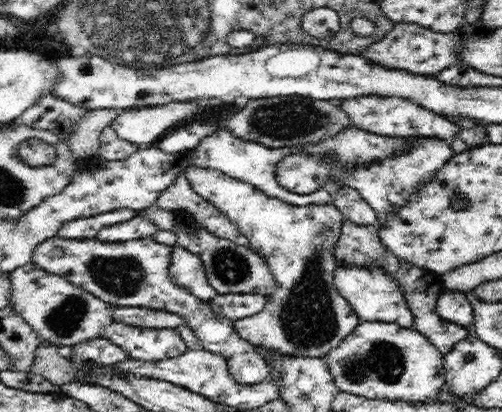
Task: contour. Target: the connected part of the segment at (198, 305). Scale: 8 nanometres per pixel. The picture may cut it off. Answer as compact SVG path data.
M54 236L33 251L32 261L42 270L65 277L72 285L84 288L112 306L160 309L180 316L206 351L220 354L226 360L236 383L250 387L269 379L264 357L236 331L234 320L218 315L207 302L172 283L169 267L173 251L174 245L153 238L102 242L97 238L66 241Z

